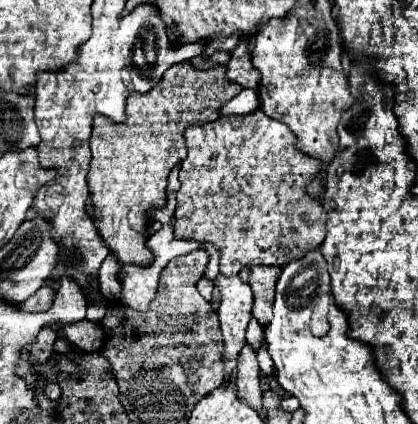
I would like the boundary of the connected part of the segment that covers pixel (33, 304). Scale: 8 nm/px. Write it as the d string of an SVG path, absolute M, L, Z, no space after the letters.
M41 286L35 294L33 294L33 298L29 298L27 302L23 302L23 304L19 304L23 310L33 310L33 312L41 312L41 310L49 310L51 308L51 304L53 304L53 300L55 300L55 292L53 292L53 288L51 286Z

